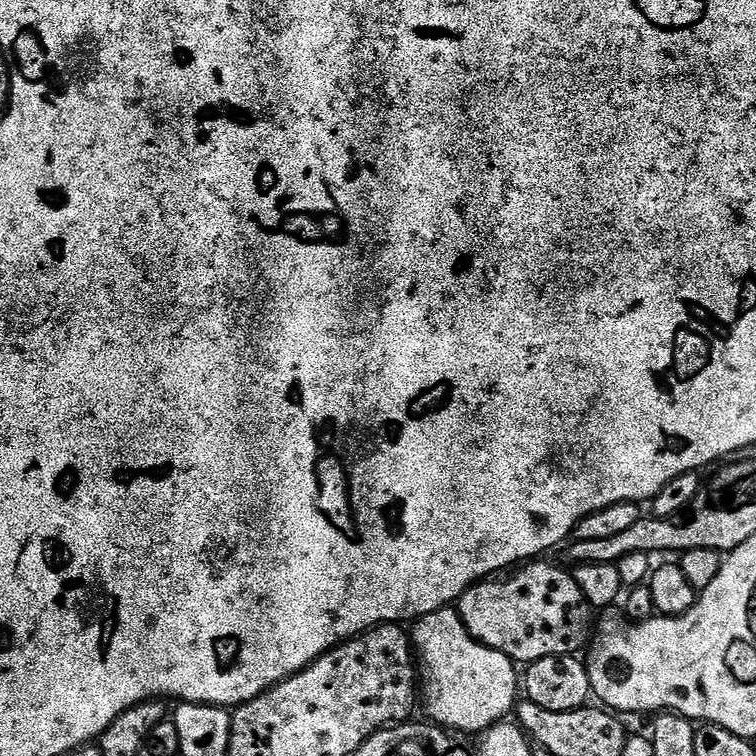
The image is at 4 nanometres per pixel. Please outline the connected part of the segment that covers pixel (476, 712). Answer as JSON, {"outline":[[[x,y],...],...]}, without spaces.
{"outline":[[[455,607],[439,608],[421,616],[411,625],[410,643],[418,661],[422,708],[424,704],[431,723],[456,734],[484,734],[515,709],[518,703],[517,665],[506,654],[478,643],[464,629]]]}

